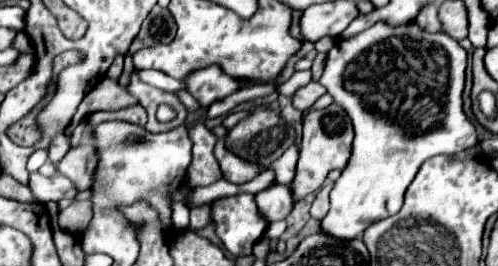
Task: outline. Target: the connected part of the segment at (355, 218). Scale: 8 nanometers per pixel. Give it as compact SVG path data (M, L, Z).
M377 22L353 38L335 42L327 54L321 84L349 114L355 140L349 164L331 190L331 208L321 220L323 232L347 240L359 236L373 222L393 216L397 210L401 210L405 190L425 160L439 154L451 156L477 144L475 128L463 114L461 94L465 86L465 68L467 52L457 40L443 32L425 32L417 24L391 26Z

